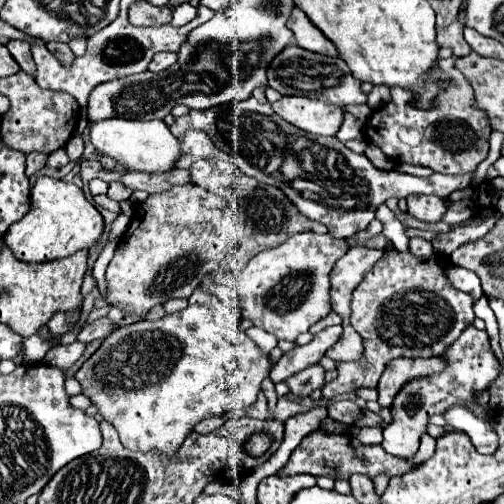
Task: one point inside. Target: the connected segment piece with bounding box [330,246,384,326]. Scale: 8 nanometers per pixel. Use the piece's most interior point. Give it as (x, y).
(350, 269)

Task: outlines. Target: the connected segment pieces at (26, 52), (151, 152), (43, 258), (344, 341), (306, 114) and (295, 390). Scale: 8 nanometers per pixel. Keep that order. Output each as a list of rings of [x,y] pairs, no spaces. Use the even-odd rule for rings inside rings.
[[[10,40],[6,44],[6,48],[10,50],[10,54],[14,56],[14,60],[20,64],[20,68],[30,74],[36,76],[36,64],[32,62],[32,52],[30,52],[30,44],[22,42],[22,40]]]
[[[108,118],[90,122],[90,142],[100,154],[108,154],[116,162],[124,164],[128,170],[144,170],[144,172],[166,172],[174,168],[178,160],[180,144],[170,128],[162,122],[132,122],[124,118]]]
[[[38,176],[32,186],[32,206],[20,222],[14,222],[4,236],[6,246],[22,262],[48,262],[64,258],[80,248],[90,248],[104,232],[100,212],[86,200],[76,184],[56,180],[50,176]]]
[[[346,324],[340,342],[336,342],[326,352],[326,356],[330,356],[336,362],[360,362],[364,358],[364,344],[362,344],[360,334],[356,334],[352,326]]]
[[[280,98],[272,104],[272,110],[290,122],[292,126],[312,132],[312,134],[322,134],[322,136],[334,136],[342,124],[342,110],[340,106],[332,106],[326,102],[316,102],[310,98]]]
[[[312,364],[306,370],[300,370],[300,374],[286,378],[286,384],[290,386],[290,392],[294,396],[306,398],[306,394],[312,394],[314,390],[324,386],[324,368],[320,364]]]

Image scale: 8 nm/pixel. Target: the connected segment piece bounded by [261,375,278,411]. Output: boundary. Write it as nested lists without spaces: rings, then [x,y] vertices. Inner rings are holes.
[[[269,375],[261,383],[261,389],[268,399],[268,409],[272,411],[276,406],[278,396],[275,392],[275,385]]]

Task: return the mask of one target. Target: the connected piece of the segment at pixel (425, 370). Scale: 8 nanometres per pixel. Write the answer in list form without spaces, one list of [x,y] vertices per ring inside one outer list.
[[[434,356],[434,358],[396,358],[392,360],[380,382],[378,382],[378,402],[380,406],[390,406],[392,398],[396,398],[396,394],[400,392],[400,386],[404,386],[404,382],[410,382],[412,378],[424,378],[424,376],[432,376],[438,374],[440,370],[444,370],[446,366],[446,358],[442,356]]]

